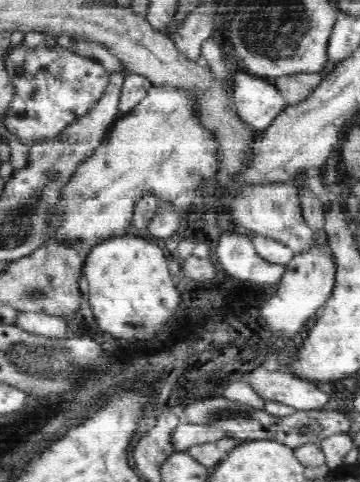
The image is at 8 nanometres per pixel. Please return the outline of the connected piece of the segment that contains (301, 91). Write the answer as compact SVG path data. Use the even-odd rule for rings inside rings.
M297 73L272 79L274 85L280 90L286 105L304 101L323 80L324 73Z

